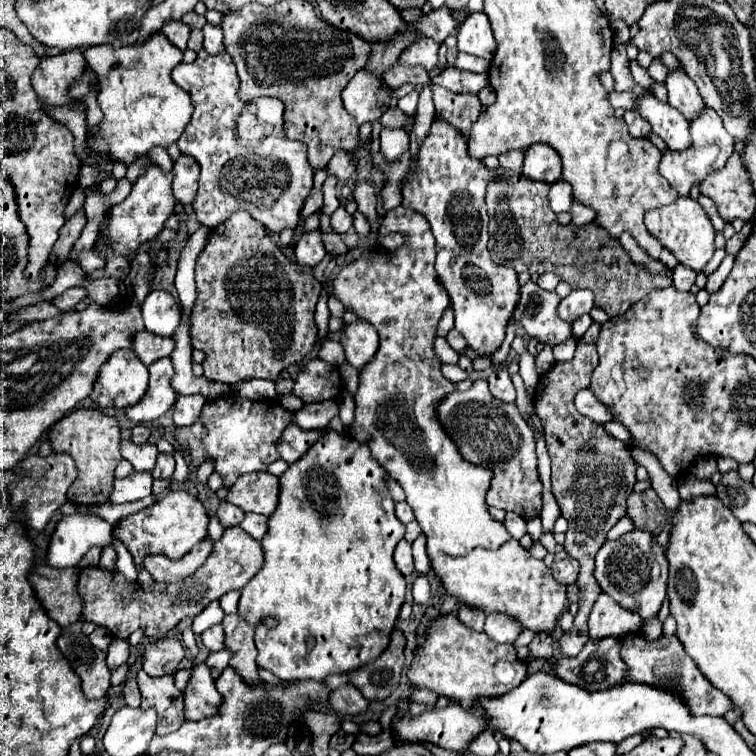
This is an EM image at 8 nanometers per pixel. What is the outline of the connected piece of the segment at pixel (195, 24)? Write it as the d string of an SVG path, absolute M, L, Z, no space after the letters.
M196 11L186 13L186 15L182 17L182 21L184 21L190 29L202 29L202 27L206 25L206 17L204 17L204 15L198 15Z

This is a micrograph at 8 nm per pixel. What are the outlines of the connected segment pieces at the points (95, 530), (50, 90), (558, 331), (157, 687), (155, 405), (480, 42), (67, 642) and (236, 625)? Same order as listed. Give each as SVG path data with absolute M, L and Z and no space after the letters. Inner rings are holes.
M78 511L60 519L52 533L46 559L52 567L76 567L90 547L104 549L110 545L112 525L94 511Z
M68 49L54 57L42 57L40 65L32 75L32 87L38 97L50 105L66 105L68 85L82 73L86 59L80 49Z
M532 281L520 287L520 301L516 305L516 313L520 313L518 319L530 339L556 347L574 337L572 325L564 323L556 315L558 301L560 297L556 293L544 291Z
M138 671L136 679L142 693L142 709L154 707L158 711L156 735L178 731L180 725L184 723L182 691L174 687L172 675L150 677L144 671Z
M170 357L158 359L148 367L148 371L150 371L150 385L144 399L126 409L128 419L132 419L134 423L156 421L176 401L176 391L172 391L172 375L174 375L172 359Z
M468 13L464 23L458 27L458 51L470 53L482 59L492 59L496 51L496 41L488 23L488 17L480 13Z
M84 633L60 635L58 649L70 661L76 675L82 679L84 695L90 701L104 699L110 687L110 669L106 665L106 653L96 649Z
M238 614L225 615L222 623L226 633L226 649L232 659L230 665L246 683L260 683L256 667L256 647L254 647L254 627L248 625Z

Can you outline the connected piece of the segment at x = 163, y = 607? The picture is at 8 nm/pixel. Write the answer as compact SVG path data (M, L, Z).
M232 527L232 529L226 529L222 539L214 545L210 557L206 559L206 563L190 577L190 579L184 579L180 583L156 583L152 591L144 591L138 583L130 583L126 581L122 575L118 575L116 571L104 571L100 567L86 567L80 571L80 579L78 579L78 591L84 599L84 609L82 609L82 619L90 621L90 623L96 623L100 627L106 627L114 637L122 637L126 639L132 631L136 631L138 627L144 627L146 629L146 637L150 639L160 639L164 637L168 631L172 631L176 627L178 621L182 621L184 617L194 617L198 615L210 601L214 599L220 599L224 593L232 591L232 589L242 589L262 567L264 563L264 551L262 551L262 545L260 541L252 539L246 531L242 531L240 527Z

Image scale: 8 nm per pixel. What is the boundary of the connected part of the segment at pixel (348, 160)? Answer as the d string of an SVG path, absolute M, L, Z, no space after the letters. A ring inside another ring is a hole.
M336 151L328 163L328 173L336 175L340 181L346 181L354 171L356 163L352 163L352 155L348 155L348 151Z

